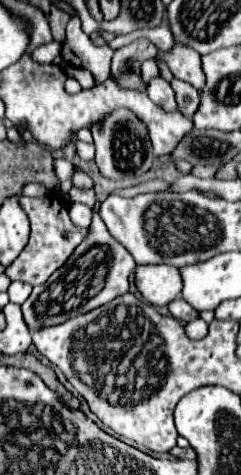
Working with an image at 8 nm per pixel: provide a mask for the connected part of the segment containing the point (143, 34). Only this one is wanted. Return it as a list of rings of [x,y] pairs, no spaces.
[[[168,26],[148,28],[148,30],[134,30],[134,32],[126,34],[126,36],[116,36],[116,38],[110,42],[110,46],[116,50],[116,48],[120,48],[120,46],[124,46],[124,44],[130,44],[130,42],[134,42],[134,40],[138,40],[138,38],[150,40],[152,44],[156,44],[158,50],[170,50],[170,48],[174,46],[174,36],[172,36],[172,32],[170,32]]]

